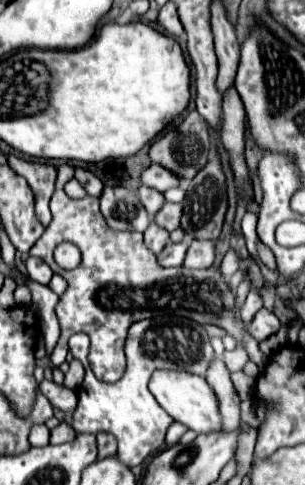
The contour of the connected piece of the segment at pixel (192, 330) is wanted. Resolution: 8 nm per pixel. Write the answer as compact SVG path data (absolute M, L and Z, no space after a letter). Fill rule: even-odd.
M161 316L135 322L129 328L125 342L127 370L123 378L113 384L99 382L91 372L87 358L90 339L86 334L72 335L68 345L73 357L85 366L85 380L77 390L79 404L73 412L73 430L77 434L113 434L117 440L117 458L129 468L141 464L151 452L165 444L165 432L173 422L173 418L169 418L169 414L153 400L153 394L147 388L151 374L155 370L185 370L203 376L215 358L205 328L199 322L181 316Z

